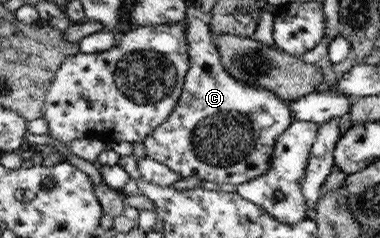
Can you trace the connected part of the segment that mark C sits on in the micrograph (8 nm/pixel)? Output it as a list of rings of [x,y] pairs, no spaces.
[[[190,17],[186,19],[184,35],[188,38],[190,69],[187,71],[182,97],[167,121],[156,127],[142,141],[146,157],[170,167],[172,171],[182,175],[182,178],[196,175],[204,181],[214,181],[219,185],[230,183],[238,186],[264,175],[270,169],[276,139],[294,121],[290,101],[268,89],[248,85],[232,77],[220,60],[209,24],[199,18]]]

